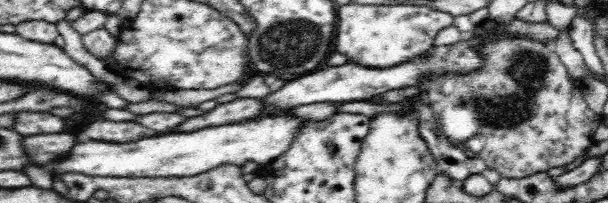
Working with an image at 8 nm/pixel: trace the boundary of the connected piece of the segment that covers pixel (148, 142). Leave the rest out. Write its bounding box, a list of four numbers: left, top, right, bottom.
[51,113,303,178]

